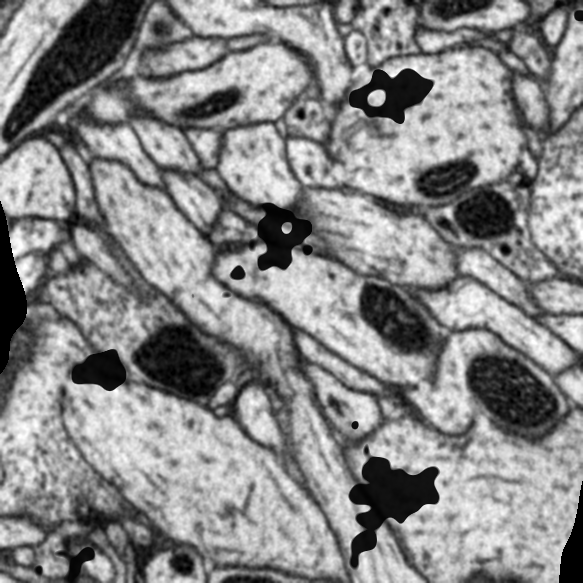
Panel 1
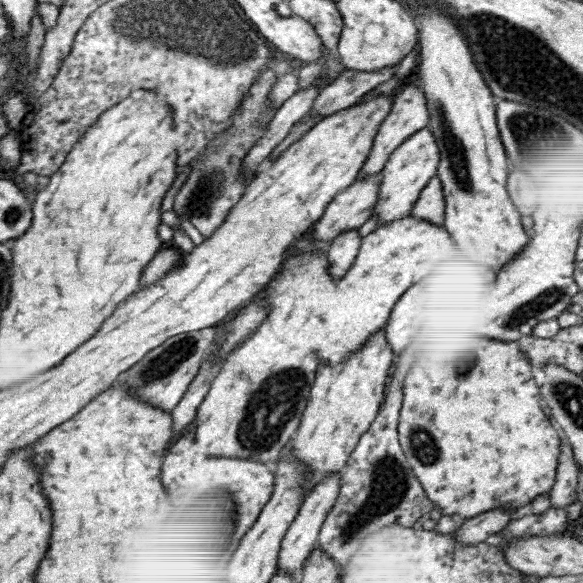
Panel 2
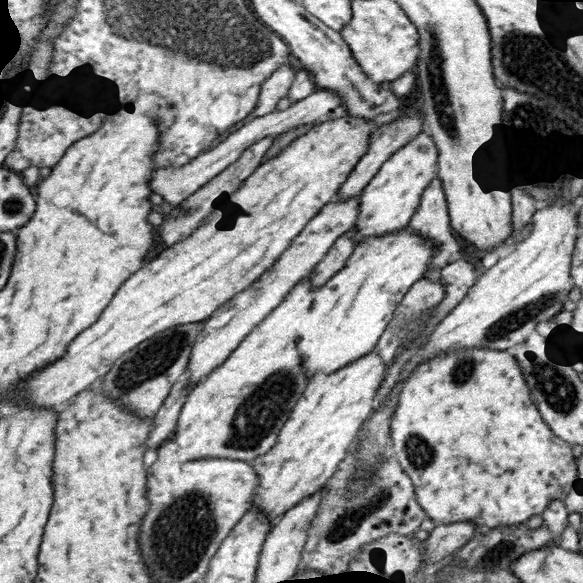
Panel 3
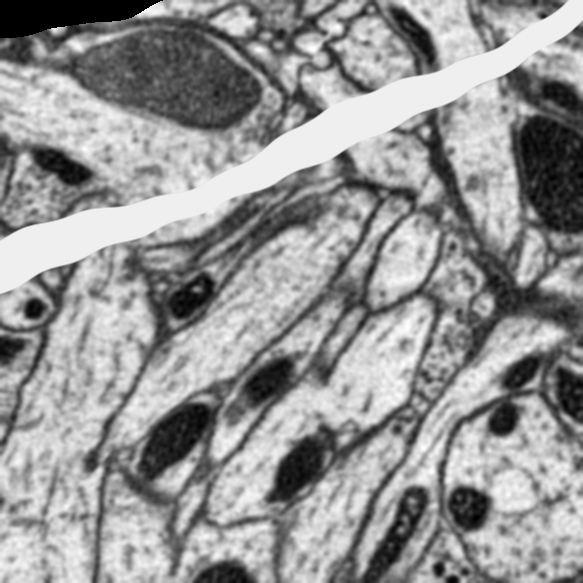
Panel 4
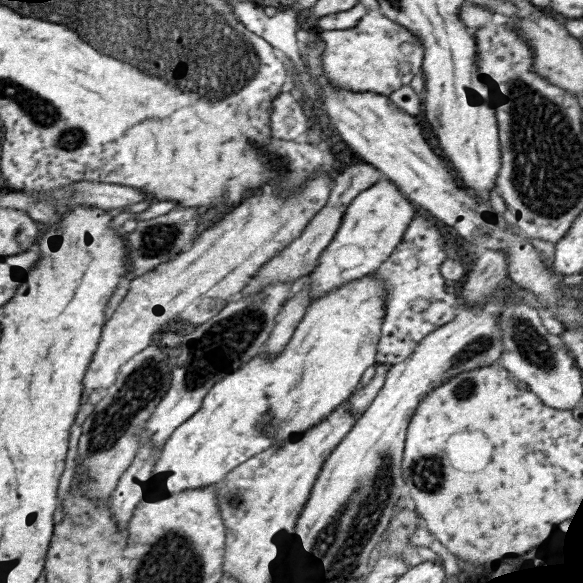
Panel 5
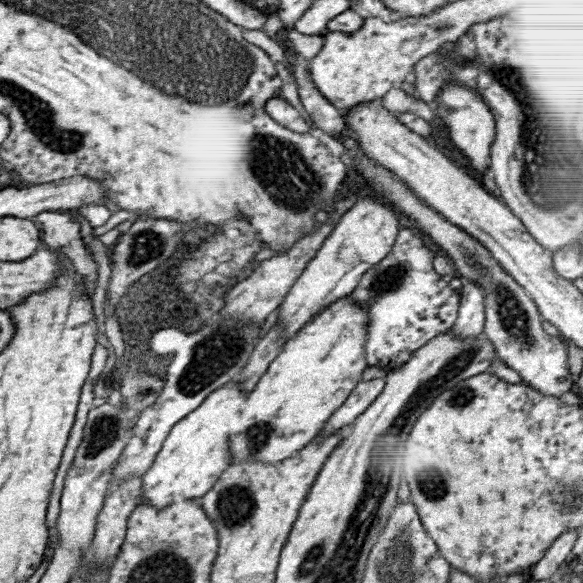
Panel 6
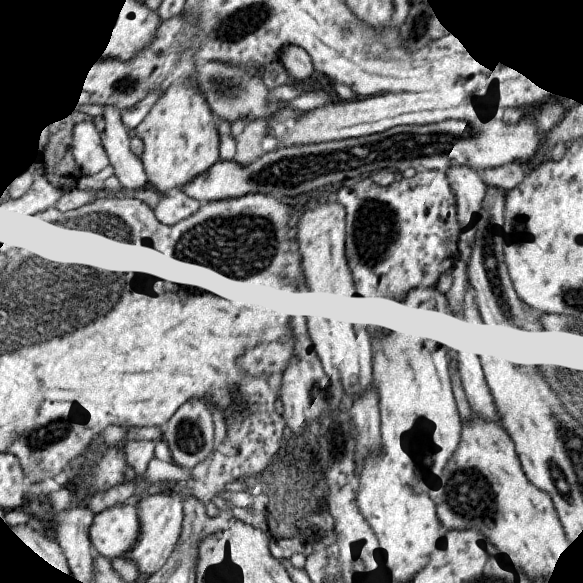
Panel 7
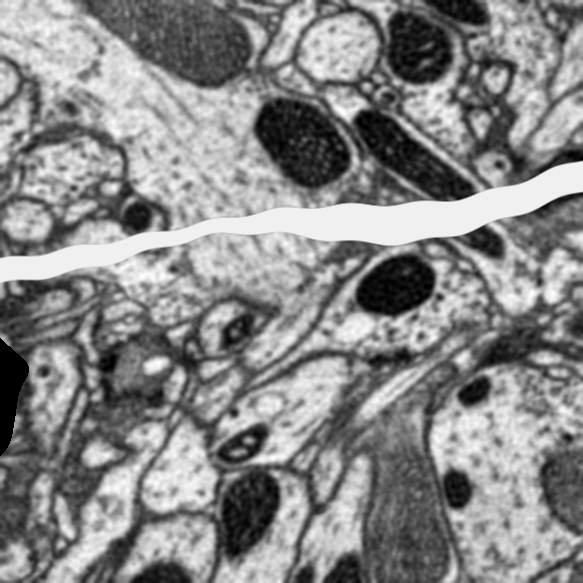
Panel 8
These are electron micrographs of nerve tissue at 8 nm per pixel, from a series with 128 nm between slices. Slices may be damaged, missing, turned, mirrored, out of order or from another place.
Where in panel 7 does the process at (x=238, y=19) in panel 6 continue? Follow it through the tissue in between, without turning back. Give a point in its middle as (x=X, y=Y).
(x=42, y=193)

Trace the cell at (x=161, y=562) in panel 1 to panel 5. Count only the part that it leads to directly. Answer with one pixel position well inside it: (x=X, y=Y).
(x=7, y=232)

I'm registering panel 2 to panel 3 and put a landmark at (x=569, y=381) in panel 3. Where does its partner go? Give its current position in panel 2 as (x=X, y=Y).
(x=573, y=379)

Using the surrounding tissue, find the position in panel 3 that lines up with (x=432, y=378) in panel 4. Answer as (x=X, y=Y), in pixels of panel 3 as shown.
(x=397, y=336)

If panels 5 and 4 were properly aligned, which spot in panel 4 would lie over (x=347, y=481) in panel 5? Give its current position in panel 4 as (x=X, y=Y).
(x=387, y=523)

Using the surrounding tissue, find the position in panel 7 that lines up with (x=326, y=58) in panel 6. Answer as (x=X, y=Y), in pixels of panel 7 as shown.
(x=153, y=145)

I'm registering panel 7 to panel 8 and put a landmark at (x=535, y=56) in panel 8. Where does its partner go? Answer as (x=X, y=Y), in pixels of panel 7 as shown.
(x=307, y=11)

